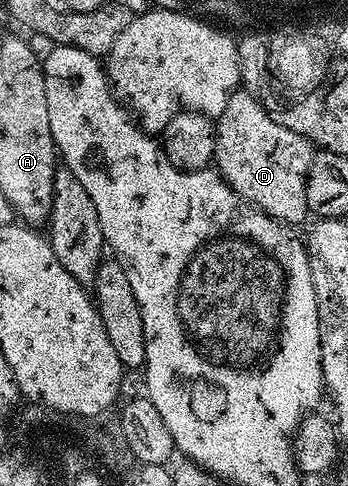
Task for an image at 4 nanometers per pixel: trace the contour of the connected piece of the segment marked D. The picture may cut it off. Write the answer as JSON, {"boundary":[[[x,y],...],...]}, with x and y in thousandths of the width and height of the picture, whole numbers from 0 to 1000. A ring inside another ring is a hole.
{"boundary":[[[672,187],[664,204],[652,204],[652,220],[641,220],[641,237],[621,243],[618,311],[612,331],[635,366],[667,385],[701,414],[753,430],[770,447],[787,447],[833,467],[853,467],[874,447],[891,444],[882,426],[882,352],[894,344],[894,327],[905,313],[897,290],[871,278],[790,253],[767,226],[744,214],[718,191]]]}

